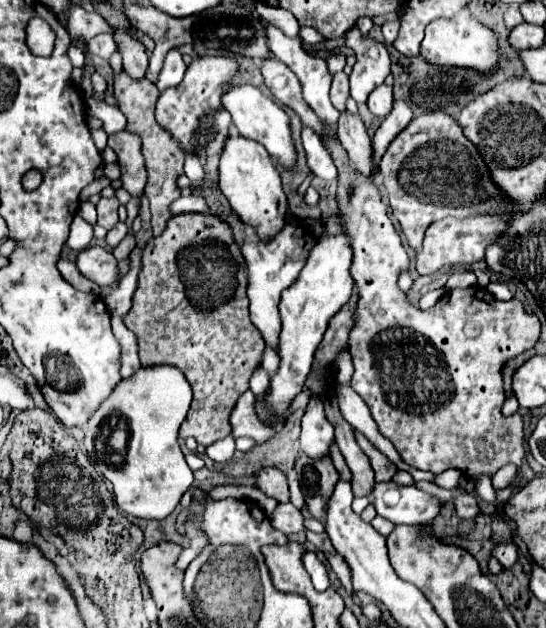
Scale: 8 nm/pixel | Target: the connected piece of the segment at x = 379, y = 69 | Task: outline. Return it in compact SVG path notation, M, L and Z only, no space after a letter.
M352 28L346 34L346 46L356 54L356 64L350 74L350 96L358 104L366 104L370 92L390 74L388 50L384 44L362 36L358 28Z

